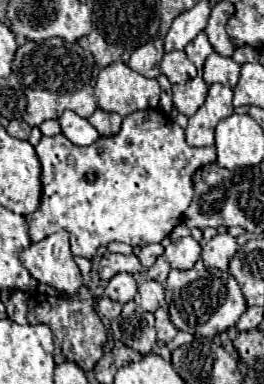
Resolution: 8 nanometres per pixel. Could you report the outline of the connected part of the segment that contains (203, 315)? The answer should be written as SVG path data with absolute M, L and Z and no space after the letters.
M200 260L194 264L192 270L170 270L164 288L172 324L178 330L190 334L208 338L212 338L214 334L222 334L224 330L236 326L240 314L246 310L246 300L236 278L232 278L232 274L228 272L206 268Z

